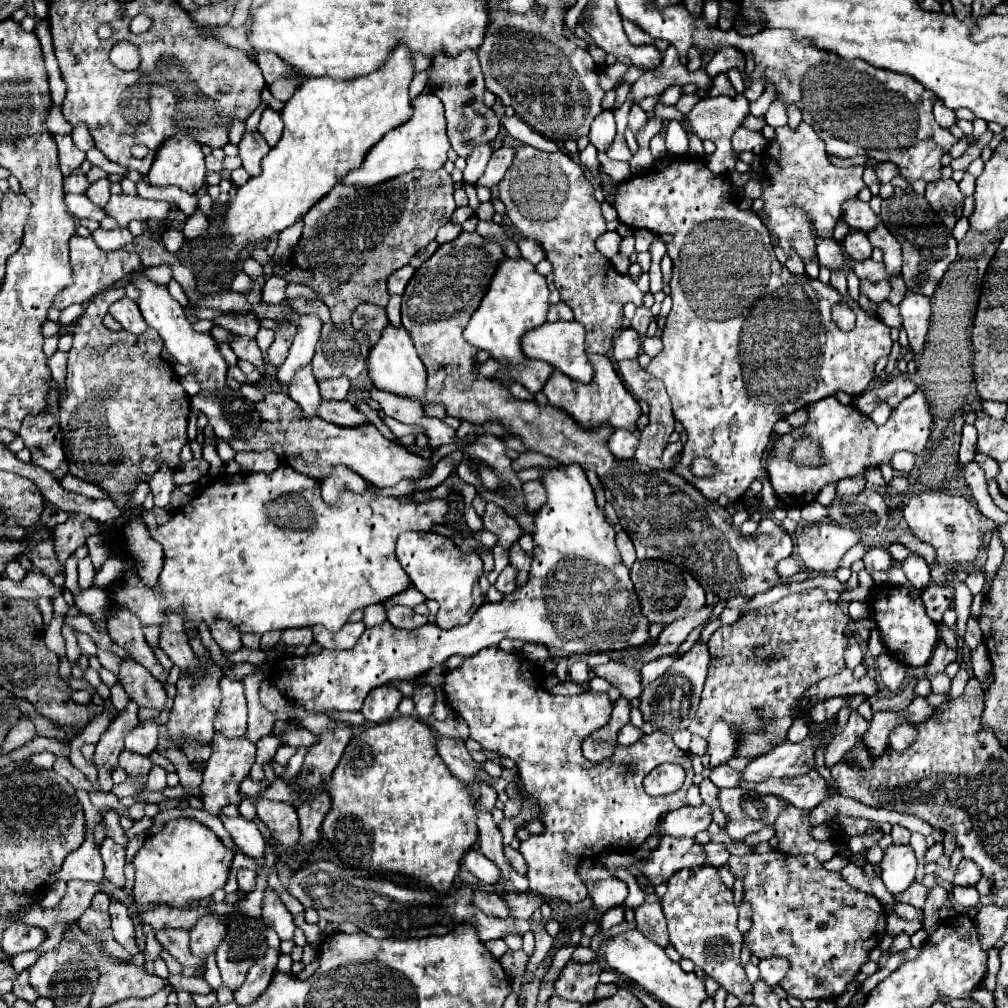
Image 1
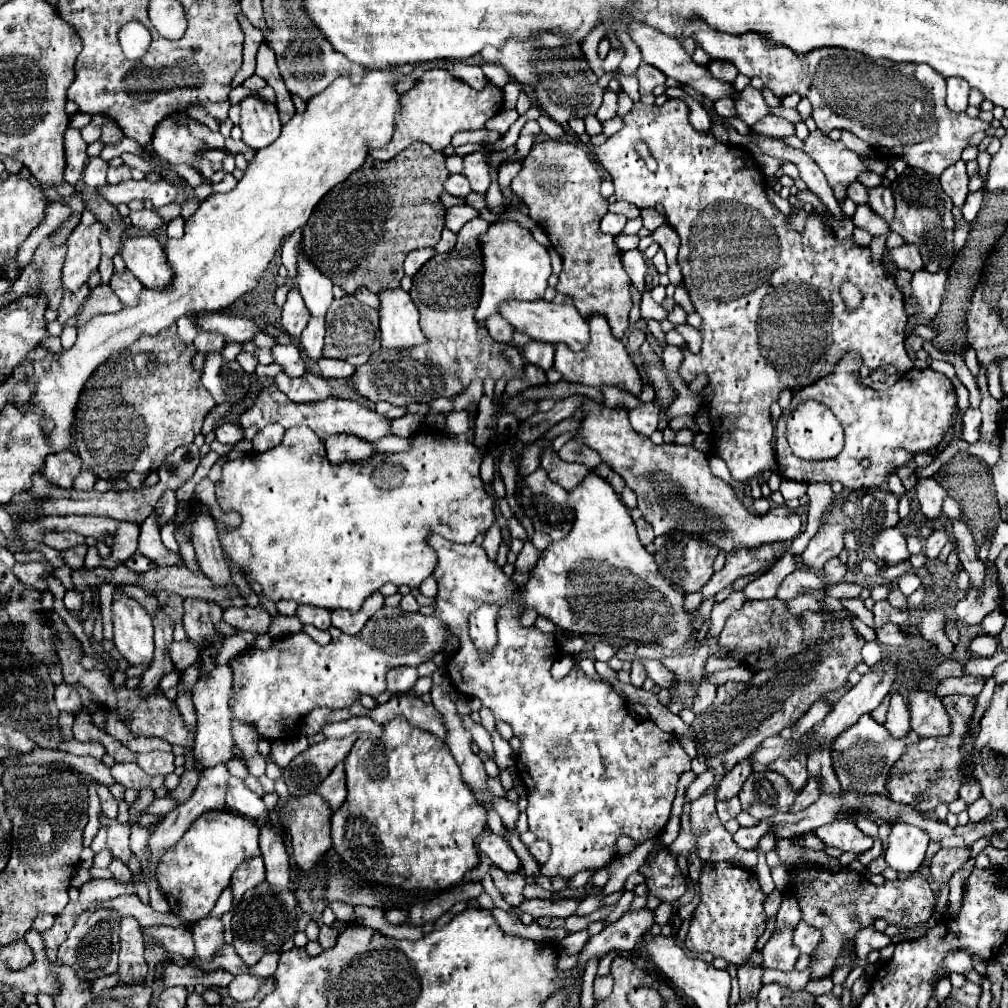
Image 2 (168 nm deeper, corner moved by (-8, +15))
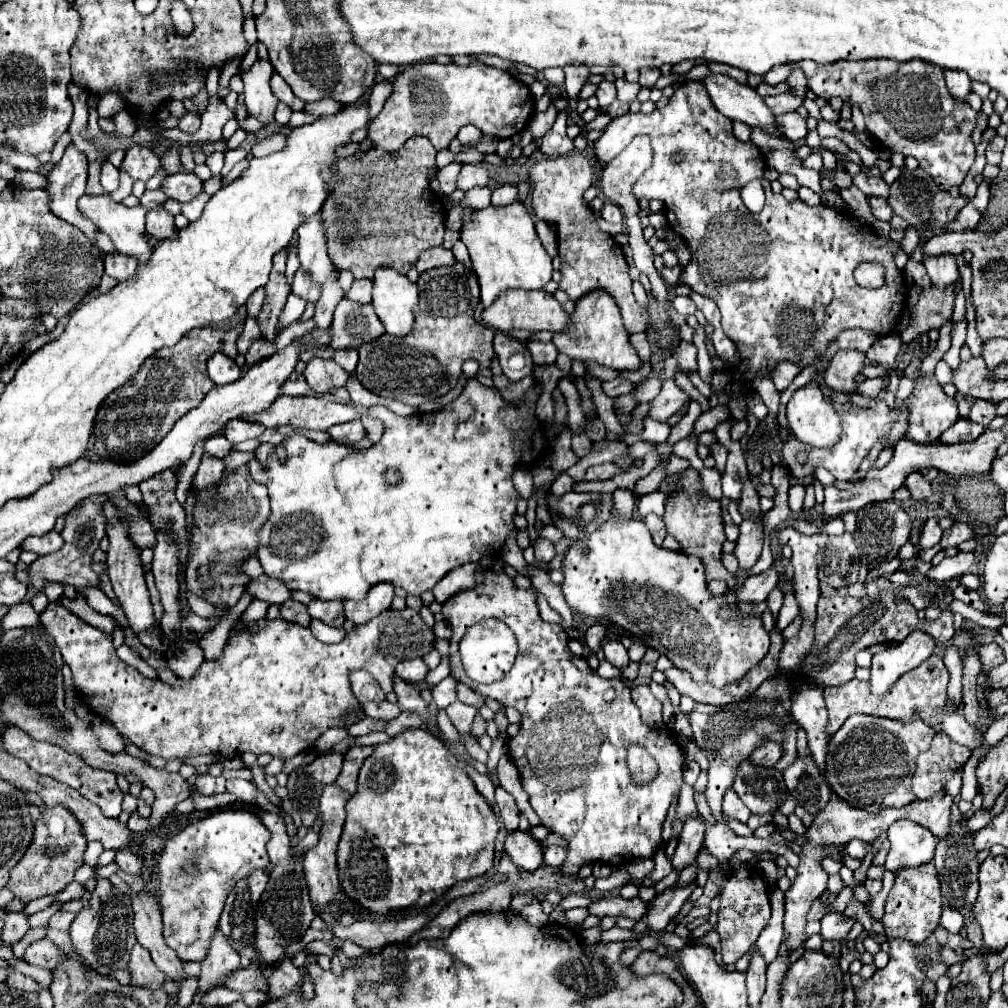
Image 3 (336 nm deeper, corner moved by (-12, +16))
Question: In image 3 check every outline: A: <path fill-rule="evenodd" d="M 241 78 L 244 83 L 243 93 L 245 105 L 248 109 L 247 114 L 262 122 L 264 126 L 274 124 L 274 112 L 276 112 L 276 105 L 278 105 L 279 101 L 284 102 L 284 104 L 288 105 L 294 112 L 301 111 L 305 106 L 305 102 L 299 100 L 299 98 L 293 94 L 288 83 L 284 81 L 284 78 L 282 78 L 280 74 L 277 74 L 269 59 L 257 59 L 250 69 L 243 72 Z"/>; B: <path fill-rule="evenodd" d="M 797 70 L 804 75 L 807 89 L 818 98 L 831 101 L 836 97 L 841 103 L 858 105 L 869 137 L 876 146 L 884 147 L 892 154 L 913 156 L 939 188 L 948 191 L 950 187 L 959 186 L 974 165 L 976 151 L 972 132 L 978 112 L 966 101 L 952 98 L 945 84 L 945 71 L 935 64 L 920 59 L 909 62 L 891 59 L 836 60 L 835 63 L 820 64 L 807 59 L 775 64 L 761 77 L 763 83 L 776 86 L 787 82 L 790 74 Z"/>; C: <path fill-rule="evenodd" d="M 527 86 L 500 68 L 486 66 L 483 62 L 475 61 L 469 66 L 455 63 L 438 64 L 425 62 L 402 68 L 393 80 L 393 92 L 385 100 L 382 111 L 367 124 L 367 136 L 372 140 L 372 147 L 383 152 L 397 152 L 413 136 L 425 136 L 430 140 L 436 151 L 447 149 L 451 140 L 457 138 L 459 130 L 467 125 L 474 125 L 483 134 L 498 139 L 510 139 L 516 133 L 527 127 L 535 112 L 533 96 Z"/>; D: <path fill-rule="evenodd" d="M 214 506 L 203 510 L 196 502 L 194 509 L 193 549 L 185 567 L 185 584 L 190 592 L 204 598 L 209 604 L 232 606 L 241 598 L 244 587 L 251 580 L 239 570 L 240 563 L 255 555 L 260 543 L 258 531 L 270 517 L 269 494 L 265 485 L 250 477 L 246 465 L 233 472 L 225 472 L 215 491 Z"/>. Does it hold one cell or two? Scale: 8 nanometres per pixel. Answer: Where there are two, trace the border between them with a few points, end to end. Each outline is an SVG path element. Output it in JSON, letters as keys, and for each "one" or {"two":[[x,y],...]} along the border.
{"A":{"two":[[275,71],[268,83],[271,92],[279,100]]},"B":"one","C":"one","D":"one"}

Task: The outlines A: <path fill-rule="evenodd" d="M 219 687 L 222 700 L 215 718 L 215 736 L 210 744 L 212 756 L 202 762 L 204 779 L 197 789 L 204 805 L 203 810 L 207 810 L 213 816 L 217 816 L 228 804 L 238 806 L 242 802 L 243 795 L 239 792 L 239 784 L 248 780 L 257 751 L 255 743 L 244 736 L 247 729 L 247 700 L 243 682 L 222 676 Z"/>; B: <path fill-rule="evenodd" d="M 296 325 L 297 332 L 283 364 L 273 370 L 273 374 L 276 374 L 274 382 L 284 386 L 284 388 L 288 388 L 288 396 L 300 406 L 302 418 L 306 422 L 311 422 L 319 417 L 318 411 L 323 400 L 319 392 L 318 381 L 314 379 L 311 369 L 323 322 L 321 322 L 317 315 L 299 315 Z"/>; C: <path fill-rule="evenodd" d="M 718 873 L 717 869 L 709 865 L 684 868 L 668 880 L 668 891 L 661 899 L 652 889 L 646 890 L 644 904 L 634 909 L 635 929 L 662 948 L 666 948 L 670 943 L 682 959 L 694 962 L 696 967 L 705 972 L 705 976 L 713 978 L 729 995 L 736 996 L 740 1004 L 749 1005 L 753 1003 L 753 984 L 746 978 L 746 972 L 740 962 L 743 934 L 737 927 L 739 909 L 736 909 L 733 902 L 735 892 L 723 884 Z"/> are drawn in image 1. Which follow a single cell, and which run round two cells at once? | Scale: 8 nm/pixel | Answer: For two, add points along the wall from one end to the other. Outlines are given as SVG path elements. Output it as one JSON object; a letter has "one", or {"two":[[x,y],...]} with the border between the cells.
{"A":{"two":[[215,732],[219,731],[226,736],[243,736]]},"B":{"two":[[310,365],[308,364],[303,367],[295,375],[288,388]]},"C":{"two":[[661,899],[659,902],[660,910],[666,923],[669,942]]}}

